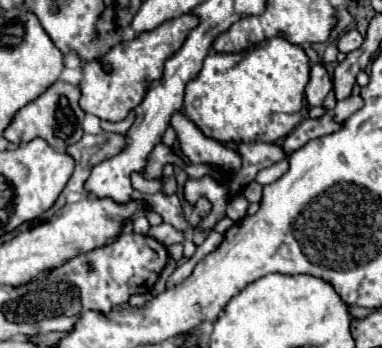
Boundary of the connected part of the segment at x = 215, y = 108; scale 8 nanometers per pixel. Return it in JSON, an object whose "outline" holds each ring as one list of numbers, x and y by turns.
{"outline":[[274,37,274,39,266,39,242,53,212,53,204,59,204,67,200,71,200,75,190,81,186,85,186,99,184,99,184,115,206,135,206,137,212,138,218,142,234,142,236,144,253,143,253,142,264,142,264,143,276,143,278,139,284,139,296,125,300,125,304,119,306,119,306,113,308,113,308,105,306,105,306,95,304,95,304,89,308,85,308,75,310,75,310,61,304,53,304,49,300,45,292,45,290,41,282,39,282,37]]}

